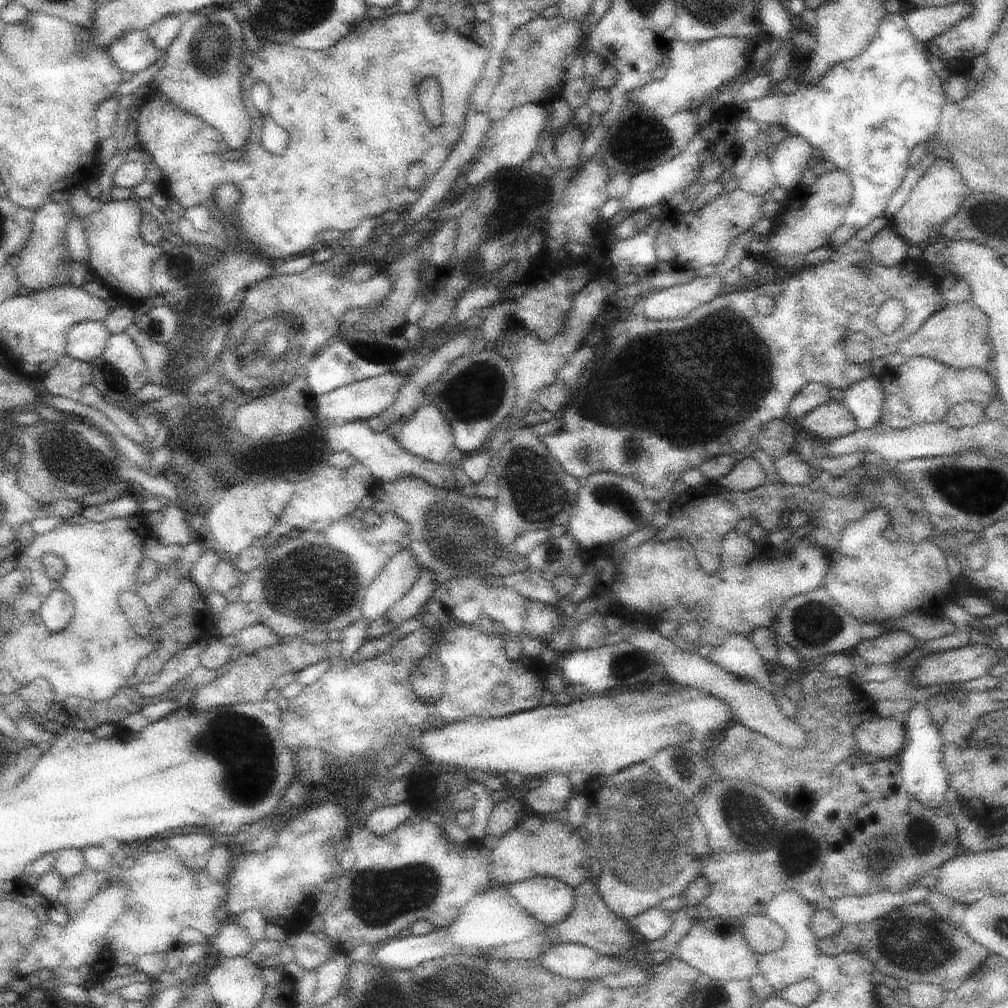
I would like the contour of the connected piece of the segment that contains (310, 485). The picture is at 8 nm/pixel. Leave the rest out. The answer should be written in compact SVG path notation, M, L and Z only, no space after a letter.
M357 462L355 466L351 466L345 472L335 470L333 466L323 466L319 470L319 474L307 478L305 482L295 482L295 496L293 496L291 504L285 508L285 512L279 518L277 526L265 538L255 540L251 546L253 548L269 548L271 534L285 536L291 528L295 528L299 532L307 532L307 530L323 532L323 530L327 530L337 520L341 520L345 516L351 516L357 510L357 504L361 502L361 498L367 496L367 494L371 494L373 482L375 482L373 474L361 462Z

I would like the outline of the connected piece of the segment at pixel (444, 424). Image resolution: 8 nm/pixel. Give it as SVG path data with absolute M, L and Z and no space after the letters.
M431 402L419 406L395 440L415 456L435 464L443 464L455 456L455 436L451 424Z

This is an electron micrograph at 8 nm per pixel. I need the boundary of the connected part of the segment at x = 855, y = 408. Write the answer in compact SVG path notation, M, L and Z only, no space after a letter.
M869 376L867 380L853 384L845 390L843 404L855 418L857 430L869 430L881 422L883 406L885 406L885 392L877 378Z

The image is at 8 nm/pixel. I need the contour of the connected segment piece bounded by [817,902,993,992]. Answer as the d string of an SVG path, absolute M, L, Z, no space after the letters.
M917 902L889 912L887 916L867 924L845 924L837 936L819 938L819 950L827 956L841 952L865 954L885 978L897 978L903 984L937 984L945 992L963 986L971 974L983 970L991 958L991 950L975 942L961 924L939 918L929 902Z

